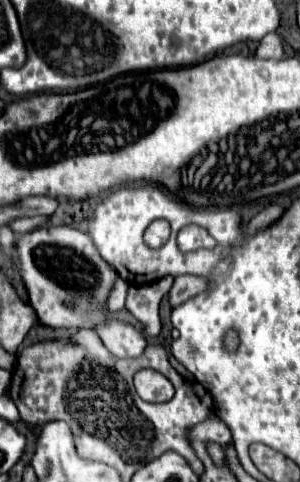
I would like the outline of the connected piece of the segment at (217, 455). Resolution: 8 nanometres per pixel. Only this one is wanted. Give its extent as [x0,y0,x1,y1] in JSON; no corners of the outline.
[207,442,225,466]

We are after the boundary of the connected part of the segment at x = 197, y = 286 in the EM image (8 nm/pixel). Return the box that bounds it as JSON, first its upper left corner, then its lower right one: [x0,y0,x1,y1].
[169,276,209,306]

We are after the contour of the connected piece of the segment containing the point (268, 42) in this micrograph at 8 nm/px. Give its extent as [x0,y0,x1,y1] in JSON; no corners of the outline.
[255,32,283,60]

